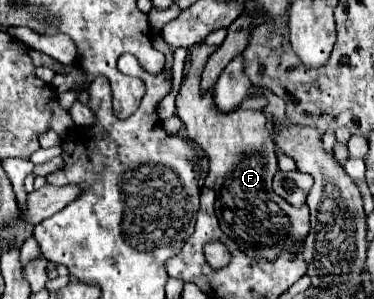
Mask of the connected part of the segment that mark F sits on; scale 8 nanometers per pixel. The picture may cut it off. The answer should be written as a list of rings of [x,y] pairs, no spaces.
[[[200,43],[198,47],[192,47],[188,51],[186,73],[184,73],[182,85],[180,85],[178,95],[176,95],[176,115],[182,119],[186,133],[188,133],[188,139],[194,141],[196,145],[200,145],[206,151],[206,155],[210,157],[210,171],[208,171],[204,185],[214,189],[214,193],[216,193],[216,217],[220,221],[222,231],[228,237],[232,237],[232,241],[236,241],[240,251],[244,251],[246,255],[250,255],[254,259],[262,259],[262,257],[274,259],[282,253],[282,249],[292,251],[294,245],[306,237],[306,233],[310,229],[308,205],[292,207],[288,201],[284,201],[282,197],[278,197],[272,191],[272,177],[278,171],[278,157],[276,157],[276,147],[274,147],[272,135],[266,127],[264,111],[248,111],[248,109],[238,107],[238,109],[224,113],[216,107],[214,97],[212,97],[212,89],[210,91],[200,89],[202,69],[214,51],[216,51],[216,47],[208,45],[208,43]]]

